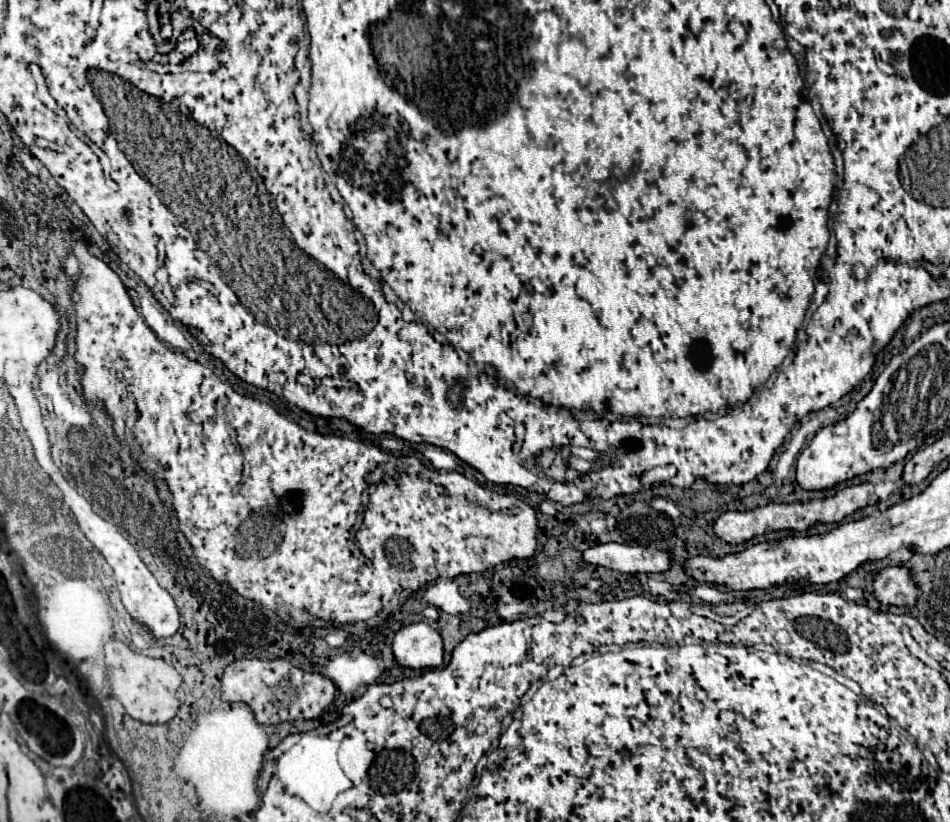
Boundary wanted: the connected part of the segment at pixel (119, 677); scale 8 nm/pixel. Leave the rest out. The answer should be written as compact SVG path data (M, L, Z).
M110 641L104 649L110 687L114 691L114 697L128 711L128 715L142 723L168 723L180 707L178 689L182 685L182 675L164 659L154 659L136 653L122 641Z

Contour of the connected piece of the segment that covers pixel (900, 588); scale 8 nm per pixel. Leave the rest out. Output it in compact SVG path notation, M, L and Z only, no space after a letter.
M886 567L874 573L872 587L882 605L914 605L920 595L906 567Z

